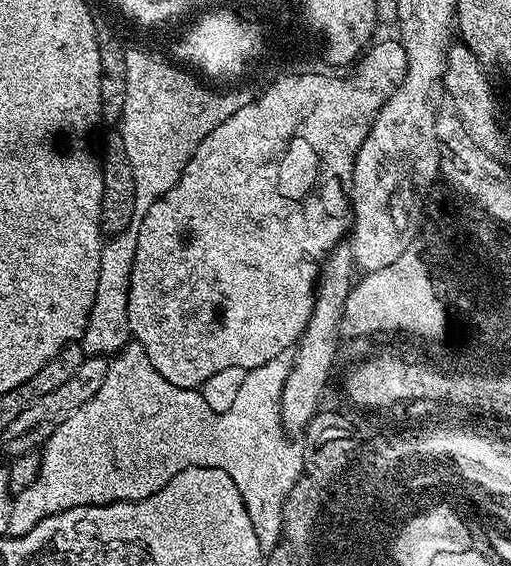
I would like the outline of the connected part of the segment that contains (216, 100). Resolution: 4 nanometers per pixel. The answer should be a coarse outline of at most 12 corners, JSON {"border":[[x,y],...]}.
{"border":[[126,50],[118,130],[140,213],[249,92]]}

